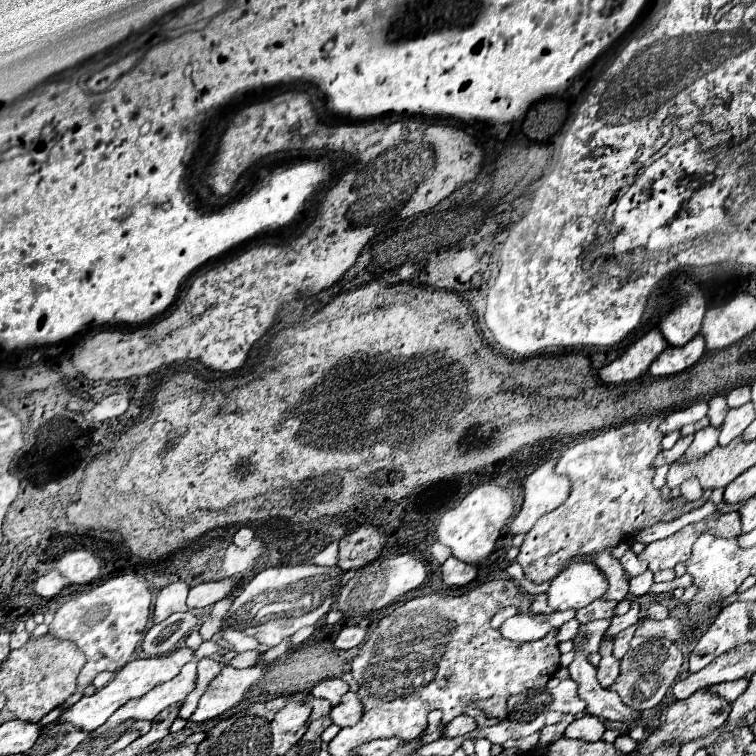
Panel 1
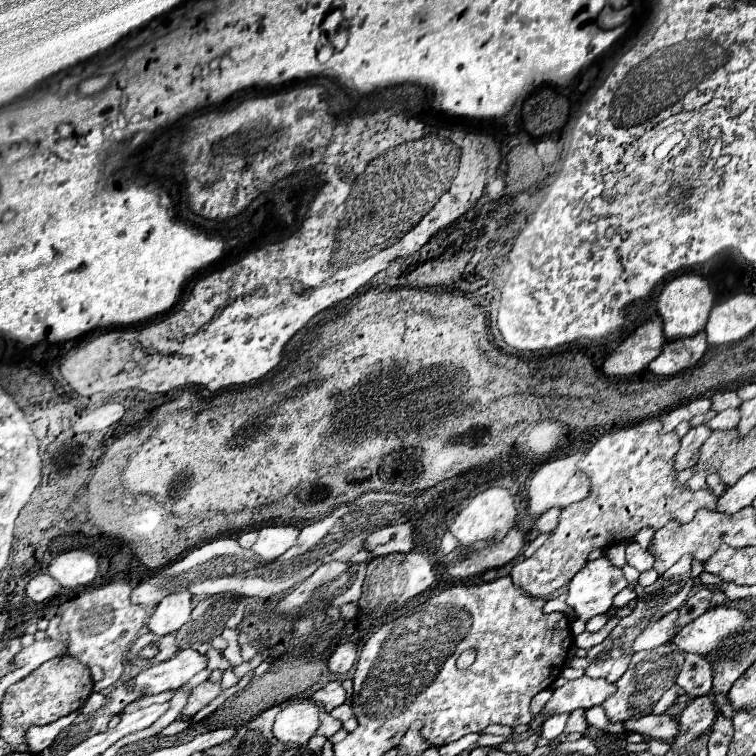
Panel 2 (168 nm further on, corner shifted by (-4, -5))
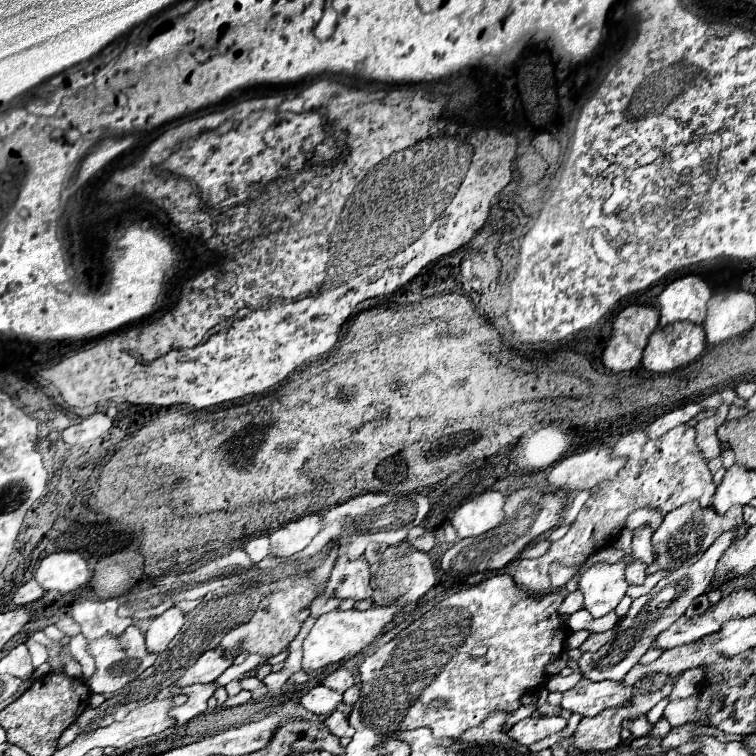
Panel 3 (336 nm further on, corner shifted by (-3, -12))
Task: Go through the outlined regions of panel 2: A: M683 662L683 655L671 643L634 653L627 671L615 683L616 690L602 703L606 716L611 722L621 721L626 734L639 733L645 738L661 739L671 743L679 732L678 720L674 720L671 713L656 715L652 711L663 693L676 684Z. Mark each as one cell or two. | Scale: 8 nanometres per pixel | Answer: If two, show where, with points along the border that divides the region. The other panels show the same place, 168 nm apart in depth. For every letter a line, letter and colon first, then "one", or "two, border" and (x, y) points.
A: two, border (651, 712), (643, 716), (628, 717), (621, 721)

